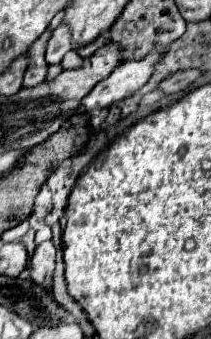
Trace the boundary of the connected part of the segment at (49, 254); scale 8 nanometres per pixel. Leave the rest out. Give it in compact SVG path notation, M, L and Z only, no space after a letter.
M51 241L41 243L35 249L29 265L31 265L33 283L51 291L51 279L53 279L53 269L55 269L55 247L53 247L53 243Z

